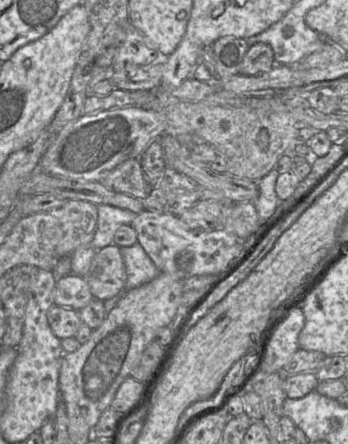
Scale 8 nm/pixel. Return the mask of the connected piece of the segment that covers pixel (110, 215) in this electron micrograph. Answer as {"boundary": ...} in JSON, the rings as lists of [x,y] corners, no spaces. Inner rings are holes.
{"boundary":[[[108,204],[97,205],[97,228],[91,245],[99,250],[114,243],[117,229],[126,224],[131,225],[137,214]]]}

